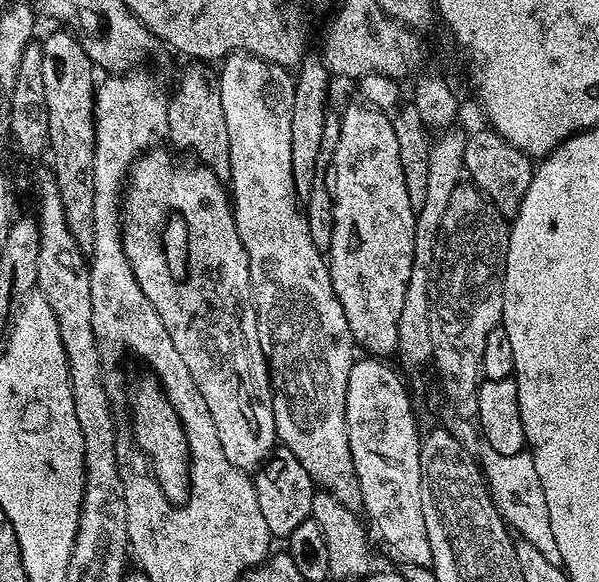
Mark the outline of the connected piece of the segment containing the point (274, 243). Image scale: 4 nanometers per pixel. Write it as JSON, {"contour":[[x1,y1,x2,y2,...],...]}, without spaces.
{"contour":[[240,52,231,54,220,63,220,66,219,85,223,100,223,116,227,120,231,185,233,185,233,190,231,186,233,219,237,225,239,240,243,240,243,248,247,252,247,260,251,268,251,288,253,289,253,303,257,309,259,344,265,353,265,361,269,364,269,377,273,388,273,411,275,412,277,441,284,449,293,453,295,460,299,460,299,464,303,464,303,468,307,468,307,476,311,476,314,487,334,494,343,504,357,508,361,506,361,489,359,488,359,480,355,476,355,464,351,460,351,448,347,440,347,420,345,419,347,376,355,361,355,353,353,354,355,343,351,328,347,328,347,316,343,316,343,304,339,304,333,291,326,255,319,248,315,248,315,243,311,241,311,232,307,228,307,220,295,192,295,176,291,172,291,112,295,112,295,88,297,84,294,75,288,69,251,54]]}

